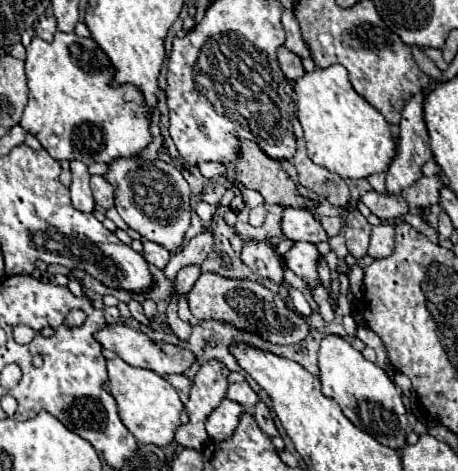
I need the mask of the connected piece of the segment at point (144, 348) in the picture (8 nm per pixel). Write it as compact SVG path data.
M108 324L104 330L96 332L94 338L108 350L116 352L116 356L120 356L124 362L128 362L130 366L138 366L138 368L148 368L154 370L160 376L168 376L168 374L184 374L192 362L196 360L196 356L184 348L184 346L174 346L168 342L154 342L150 340L144 332L134 330L130 326L124 324Z

